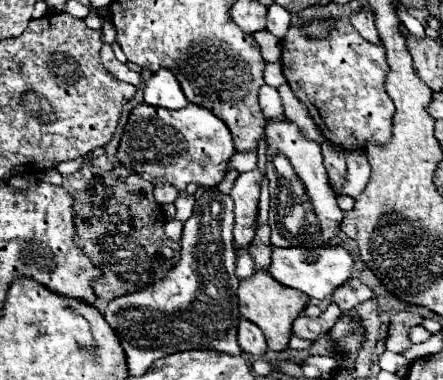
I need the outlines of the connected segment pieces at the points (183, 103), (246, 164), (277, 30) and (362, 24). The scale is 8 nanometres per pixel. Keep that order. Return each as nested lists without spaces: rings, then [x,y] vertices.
[[[166,68],[154,72],[154,76],[146,82],[144,100],[150,106],[160,106],[168,110],[182,110],[188,106],[188,100],[180,90],[176,76]]]
[[[244,152],[244,154],[234,154],[234,158],[228,162],[230,170],[238,170],[238,172],[246,172],[246,170],[254,170],[258,166],[258,152]]]
[[[272,4],[268,8],[268,32],[272,32],[278,40],[284,40],[290,26],[290,18],[292,14],[288,10],[284,10],[278,4]]]
[[[366,6],[366,8],[358,10],[358,12],[354,12],[354,14],[350,16],[350,20],[352,20],[352,26],[354,26],[368,42],[380,44],[378,30],[376,30],[376,26],[374,26],[374,12],[372,12],[372,8]]]

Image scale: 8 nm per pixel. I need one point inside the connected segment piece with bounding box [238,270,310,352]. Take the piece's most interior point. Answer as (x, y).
(273, 307)

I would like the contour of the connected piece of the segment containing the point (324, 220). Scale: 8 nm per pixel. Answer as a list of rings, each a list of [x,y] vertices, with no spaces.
[[[286,120],[286,122],[268,122],[266,124],[266,134],[268,134],[268,142],[270,142],[270,148],[268,148],[268,180],[270,182],[272,182],[272,178],[274,178],[274,182],[280,180],[280,176],[272,174],[274,172],[272,158],[276,154],[284,154],[292,162],[292,166],[296,170],[296,176],[302,180],[302,184],[306,188],[306,194],[308,194],[308,198],[312,202],[314,216],[318,220],[318,226],[316,224],[302,224],[302,226],[298,226],[300,228],[298,232],[290,232],[286,228],[286,224],[280,224],[280,222],[286,222],[286,210],[282,210],[282,208],[278,210],[278,192],[270,192],[272,202],[270,202],[270,218],[268,218],[268,222],[270,222],[270,230],[272,230],[272,236],[270,236],[272,244],[274,246],[284,246],[284,248],[288,248],[288,246],[298,246],[298,248],[326,246],[340,232],[338,224],[342,224],[344,212],[340,210],[340,206],[336,202],[336,194],[334,194],[334,190],[328,184],[328,176],[326,176],[326,170],[324,170],[320,146],[316,142],[304,138],[300,128],[294,122],[290,122],[290,120]]]

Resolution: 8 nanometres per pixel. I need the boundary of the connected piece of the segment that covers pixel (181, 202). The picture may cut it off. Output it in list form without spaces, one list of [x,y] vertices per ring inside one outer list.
[[[182,192],[178,198],[176,198],[176,220],[180,222],[186,222],[186,218],[192,216],[192,208],[194,208],[194,196],[192,194],[186,194]]]

